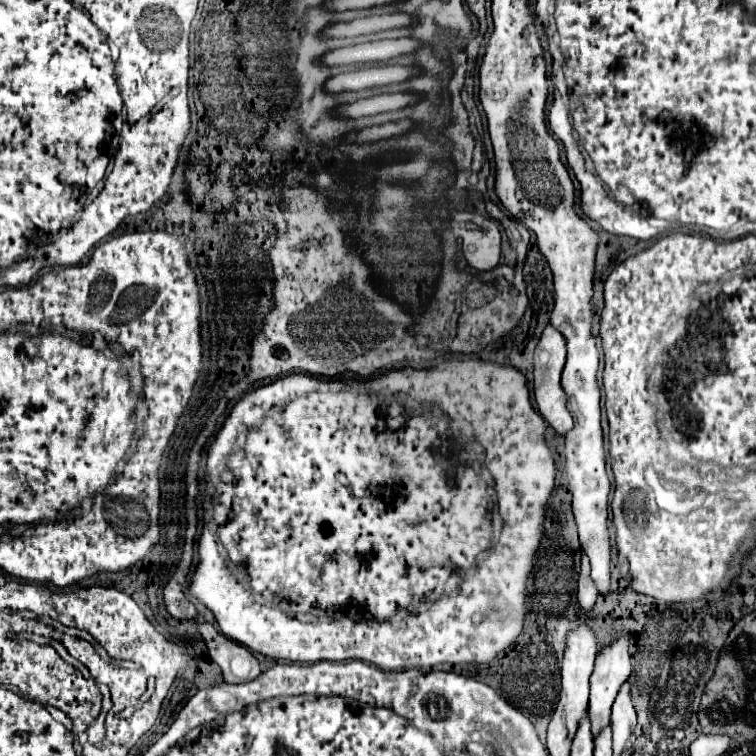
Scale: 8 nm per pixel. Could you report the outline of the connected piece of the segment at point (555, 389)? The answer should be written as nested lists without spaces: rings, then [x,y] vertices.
[[[547,324],[547,328],[543,330],[541,340],[539,340],[537,348],[535,348],[535,358],[533,358],[533,364],[535,364],[535,370],[533,370],[533,388],[535,388],[535,402],[537,402],[537,408],[539,408],[541,416],[559,434],[565,434],[567,430],[573,428],[573,418],[571,418],[571,414],[565,408],[567,398],[565,398],[565,392],[563,392],[563,388],[559,384],[561,372],[563,372],[563,366],[565,366],[565,360],[567,360],[567,344],[565,344],[565,338],[563,338],[561,332],[555,330],[555,326]]]

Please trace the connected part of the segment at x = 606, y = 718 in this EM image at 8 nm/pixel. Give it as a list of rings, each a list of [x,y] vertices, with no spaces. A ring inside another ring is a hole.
[[[621,636],[615,644],[601,650],[595,660],[595,670],[591,674],[591,700],[589,700],[589,720],[593,730],[593,740],[601,734],[605,726],[611,724],[611,706],[621,690],[621,686],[631,676],[631,662],[627,652],[627,638]]]

